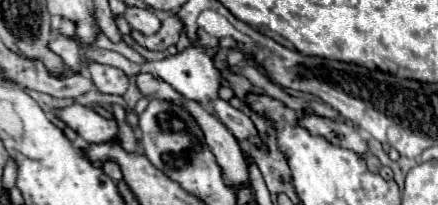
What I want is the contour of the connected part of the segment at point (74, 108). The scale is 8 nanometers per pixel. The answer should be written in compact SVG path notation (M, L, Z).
M78 102L58 108L54 112L68 128L72 128L78 136L82 136L88 144L100 144L110 142L116 138L116 120L106 120L100 114L96 114L92 108L82 106Z

